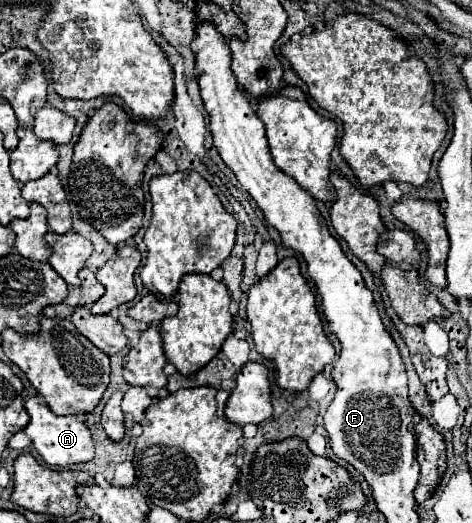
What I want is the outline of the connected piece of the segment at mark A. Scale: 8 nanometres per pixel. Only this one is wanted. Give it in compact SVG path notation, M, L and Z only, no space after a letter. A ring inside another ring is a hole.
M39 395L37 397L29 397L25 401L25 409L27 409L29 417L31 417L25 433L31 437L33 447L39 451L39 455L43 457L43 461L47 465L65 467L65 465L85 463L85 461L93 459L95 447L93 447L91 431L79 417L75 417L75 415L65 415L65 417L55 415Z

